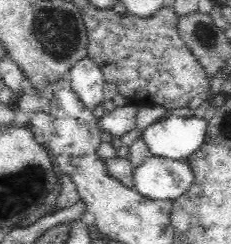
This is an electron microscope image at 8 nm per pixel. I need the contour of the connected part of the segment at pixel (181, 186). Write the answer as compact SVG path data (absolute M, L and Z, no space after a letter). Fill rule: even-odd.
M152 156L133 169L134 190L143 197L174 202L195 182L187 160Z

